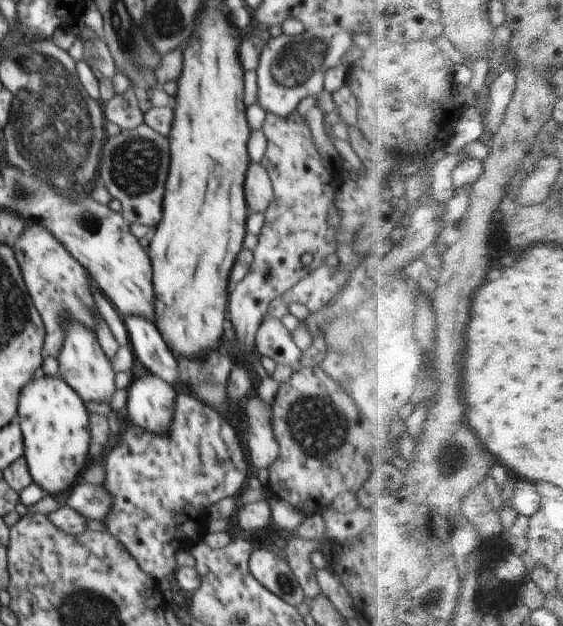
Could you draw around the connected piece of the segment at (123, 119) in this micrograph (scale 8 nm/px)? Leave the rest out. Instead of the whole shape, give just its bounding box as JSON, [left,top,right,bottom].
[103,87,144,130]

